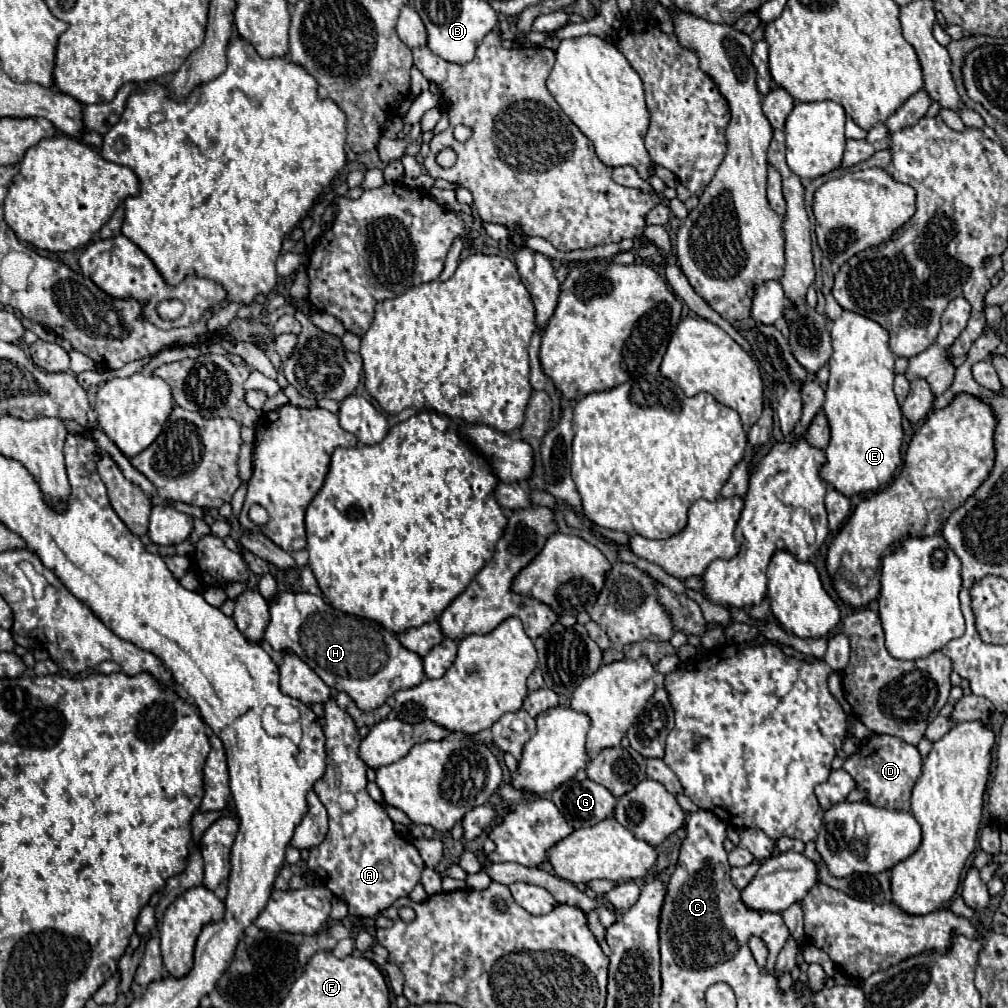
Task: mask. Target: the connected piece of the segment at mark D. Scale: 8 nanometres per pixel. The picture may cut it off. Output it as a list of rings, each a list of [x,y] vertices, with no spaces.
[[[873,734],[867,742],[879,742],[879,750],[871,752],[869,756],[863,756],[861,752],[851,754],[843,764],[843,770],[847,774],[853,774],[853,780],[859,790],[867,790],[867,798],[865,798],[867,804],[881,806],[887,810],[909,812],[911,790],[917,778],[921,776],[921,762],[923,762],[917,746],[905,744],[905,740],[897,740],[897,736],[889,736],[889,734]]]

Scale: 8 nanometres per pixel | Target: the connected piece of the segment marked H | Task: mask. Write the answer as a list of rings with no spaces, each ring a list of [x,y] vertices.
[[[281,590],[275,594],[269,602],[269,624],[263,640],[277,652],[289,650],[299,656],[327,686],[347,692],[365,712],[383,706],[397,690],[413,688],[425,678],[421,656],[403,648],[393,632],[369,618],[345,614],[309,592]]]

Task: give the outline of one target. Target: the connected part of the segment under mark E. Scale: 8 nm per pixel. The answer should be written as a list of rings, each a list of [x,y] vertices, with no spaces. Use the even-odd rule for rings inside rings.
[[[847,310],[831,324],[831,340],[831,376],[823,404],[831,426],[831,440],[819,476],[827,486],[851,498],[853,494],[887,486],[901,466],[901,408],[893,392],[895,354],[889,348],[889,334],[881,324]]]

